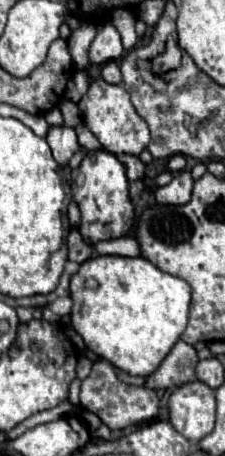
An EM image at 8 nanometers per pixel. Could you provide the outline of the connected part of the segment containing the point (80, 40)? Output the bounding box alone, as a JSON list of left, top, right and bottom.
[69,24,95,70]

